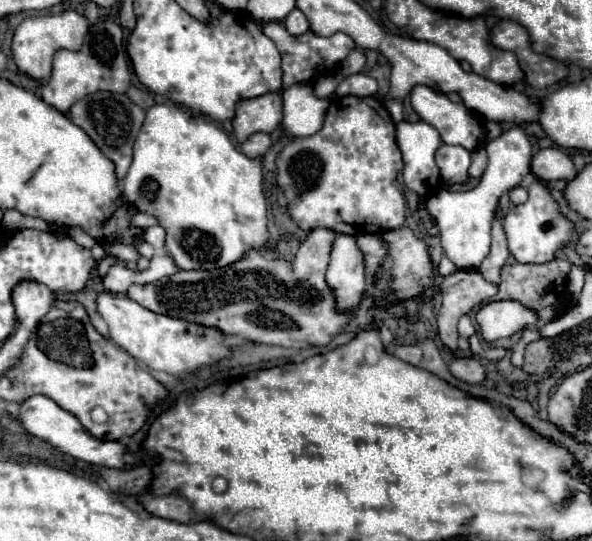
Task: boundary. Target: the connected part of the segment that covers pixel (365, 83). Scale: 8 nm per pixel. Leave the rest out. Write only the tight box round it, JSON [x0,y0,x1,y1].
[336,73,378,97]

